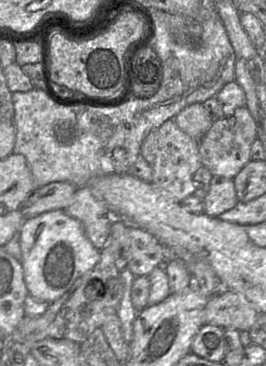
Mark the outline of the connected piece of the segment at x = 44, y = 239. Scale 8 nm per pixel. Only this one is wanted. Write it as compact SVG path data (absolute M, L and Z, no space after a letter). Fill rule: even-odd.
M64 209L44 212L24 220L20 228L21 265L28 294L52 303L100 260L98 250L87 238L82 224Z

